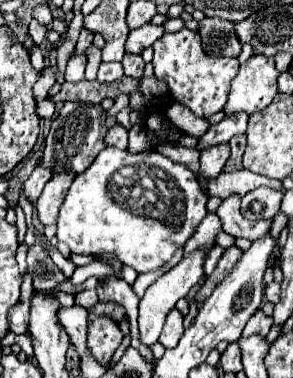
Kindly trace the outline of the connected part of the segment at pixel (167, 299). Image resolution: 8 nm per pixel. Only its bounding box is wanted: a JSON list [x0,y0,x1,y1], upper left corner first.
[139,249,207,345]

